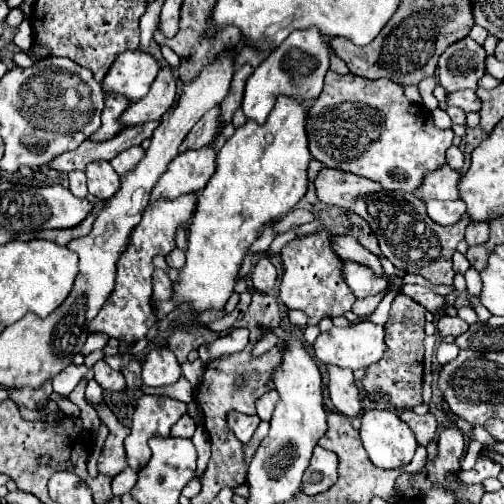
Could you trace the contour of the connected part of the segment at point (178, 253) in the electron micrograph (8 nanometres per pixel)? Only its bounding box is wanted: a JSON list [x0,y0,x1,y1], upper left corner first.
[165,249,185,269]

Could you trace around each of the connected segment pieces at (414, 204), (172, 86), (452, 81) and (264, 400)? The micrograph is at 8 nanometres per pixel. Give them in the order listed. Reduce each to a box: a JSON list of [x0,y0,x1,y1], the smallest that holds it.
[[315,167,471,285],[121,67,177,127],[439,37,485,93],[257,391,279,421]]

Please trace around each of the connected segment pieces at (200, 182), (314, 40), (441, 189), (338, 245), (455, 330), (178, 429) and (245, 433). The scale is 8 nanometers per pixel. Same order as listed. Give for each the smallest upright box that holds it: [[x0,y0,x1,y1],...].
[[151,145,217,203],[241,29,331,123],[421,165,461,199],[333,235,383,275],[437,315,469,337],[171,413,195,439],[227,413,259,441]]

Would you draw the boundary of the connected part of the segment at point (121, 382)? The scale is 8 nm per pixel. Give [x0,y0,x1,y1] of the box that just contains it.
[93,361,125,393]

